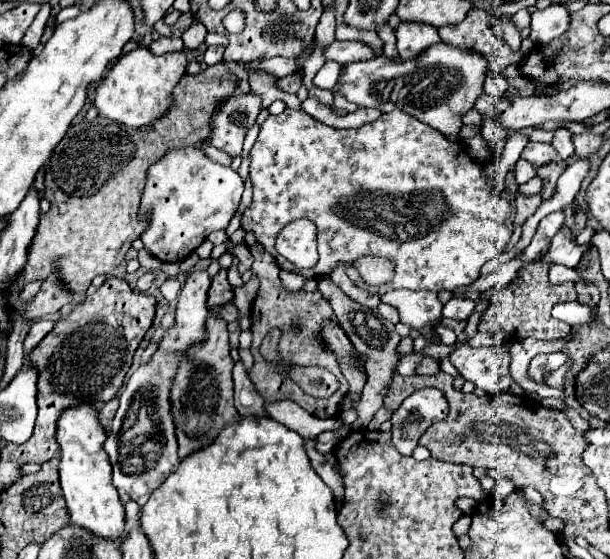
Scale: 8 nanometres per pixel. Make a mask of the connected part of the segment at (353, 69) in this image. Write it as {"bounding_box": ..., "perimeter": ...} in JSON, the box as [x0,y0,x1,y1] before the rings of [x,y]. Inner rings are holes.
{"bounding_box":[337,42,485,140],"perimeter":[[[441,42],[435,48],[429,48],[419,60],[391,60],[387,56],[379,56],[347,64],[337,80],[337,92],[361,108],[379,108],[381,112],[399,108],[425,124],[439,128],[439,132],[451,136],[451,140],[457,140],[461,114],[471,110],[483,92],[485,70],[485,56],[463,48],[451,48]]]}

